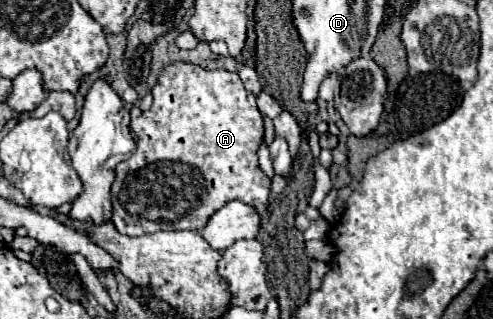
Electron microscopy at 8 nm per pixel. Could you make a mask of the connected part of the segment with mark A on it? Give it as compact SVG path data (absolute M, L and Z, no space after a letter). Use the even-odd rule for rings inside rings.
M170 62L168 66L162 68L162 72L160 72L160 76L158 76L158 80L152 88L152 96L154 96L154 102L152 102L150 110L142 112L136 120L130 122L130 128L138 136L138 148L136 148L134 154L130 154L124 162L120 162L116 166L116 182L112 184L112 190L110 190L110 200L112 200L112 208L114 208L112 222L114 222L114 226L120 234L142 236L142 234L152 234L152 232L158 232L158 230L202 230L202 226L206 226L210 216L230 200L240 200L240 202L246 202L254 208L268 202L270 178L266 178L264 172L258 166L258 148L260 148L262 138L264 138L264 124L262 124L260 110L256 106L254 94L244 88L244 84L242 84L242 80L238 78L236 72L204 70L202 66L196 66L196 64L190 64L190 62Z

